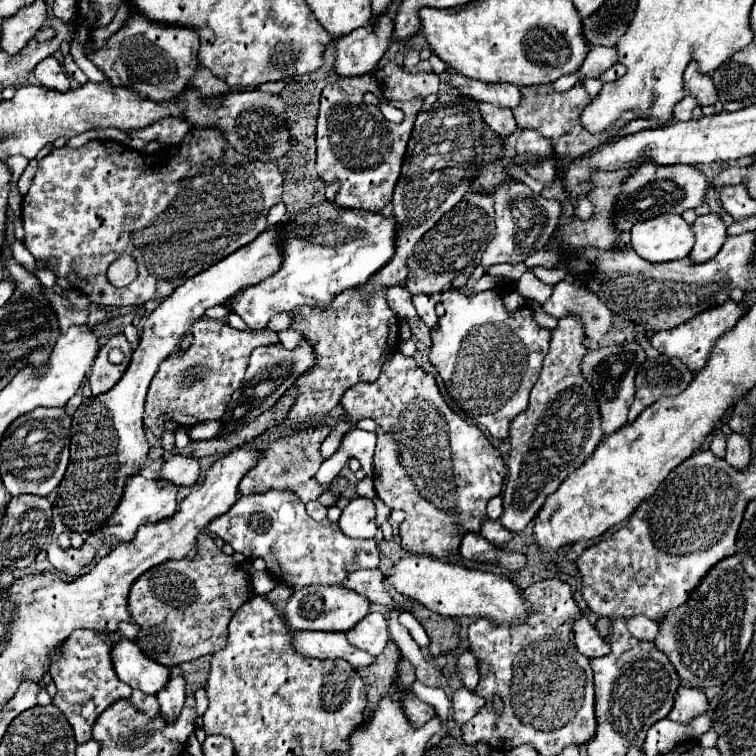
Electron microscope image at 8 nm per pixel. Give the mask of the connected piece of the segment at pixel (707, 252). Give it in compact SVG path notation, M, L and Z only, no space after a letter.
M703 215L695 219L693 233L695 233L695 245L689 253L689 259L693 261L693 265L699 265L715 257L719 245L723 245L727 237L727 227L723 227L723 221L717 215Z

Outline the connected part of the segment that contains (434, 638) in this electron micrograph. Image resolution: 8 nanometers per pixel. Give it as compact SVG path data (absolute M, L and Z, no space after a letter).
M408 601L407 603L403 603L403 605L399 605L397 609L407 609L407 611L415 613L415 617L419 621L423 621L425 631L431 637L429 649L431 649L433 655L445 653L445 651L449 651L449 649L453 649L453 647L459 645L459 639L457 639L459 625L453 623L451 619L441 617L441 615L435 615L433 611L421 607L417 601Z

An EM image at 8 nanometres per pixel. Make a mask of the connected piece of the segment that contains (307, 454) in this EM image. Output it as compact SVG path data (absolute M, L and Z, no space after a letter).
M305 427L301 431L291 431L279 437L275 443L269 445L267 455L261 457L259 463L241 479L239 493L251 495L251 493L265 493L269 489L279 489L279 491L293 491L303 503L315 501L323 493L323 489L315 481L315 473L323 463L319 447L327 435L329 435L327 427L319 427L319 429Z

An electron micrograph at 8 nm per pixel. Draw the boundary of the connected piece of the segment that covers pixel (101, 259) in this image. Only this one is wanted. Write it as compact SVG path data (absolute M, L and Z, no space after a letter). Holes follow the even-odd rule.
M193 127L185 139L179 143L179 145L173 145L173 147L163 147L159 149L159 153L155 155L147 155L147 153L137 153L129 147L123 147L121 143L117 141L89 141L85 143L83 147L79 149L73 149L69 145L63 145L59 149L53 149L49 155L45 155L41 161L39 161L39 167L37 167L37 173L35 173L35 181L31 183L27 195L23 197L23 205L21 205L21 215L23 215L23 229L25 229L25 247L29 249L29 253L37 259L37 261L45 261L49 271L55 273L55 277L59 279L67 279L77 291L81 291L83 295L89 297L89 301L93 305L113 305L113 307L119 307L119 305L143 305L151 299L161 299L161 297L167 297L171 293L171 289L179 287L183 281L181 279L187 279L187 277L193 277L197 273L201 273L203 269L211 267L213 263L221 261L223 257L235 253L237 249L245 247L247 243L251 243L259 233L263 233L267 229L267 213L269 209L281 201L281 173L277 169L277 163L275 161L247 161L245 155L241 155L239 159L235 157L239 155L231 143L223 137L223 133L217 129L217 127L207 127L207 129L197 129ZM195 175L209 175L209 187L213 185L213 189L221 189L223 193L227 191L227 187L235 189L235 193L229 193L225 197L219 197L217 201L207 201L209 195L215 195L215 191L203 187L201 193L195 191ZM121 255L129 255L135 259L137 263L137 277L133 283L129 283L127 287L113 287L107 279L107 267L119 259Z

